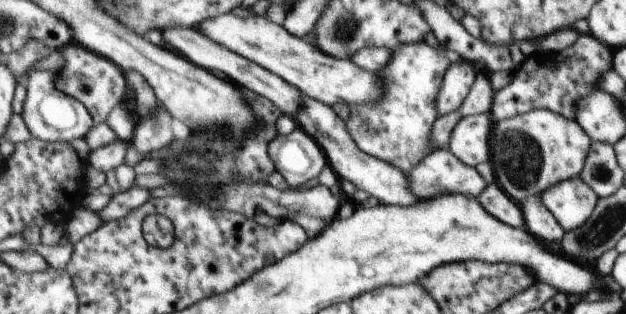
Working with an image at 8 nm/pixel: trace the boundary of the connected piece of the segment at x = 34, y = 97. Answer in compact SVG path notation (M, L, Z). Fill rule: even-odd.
M36 71L29 74L25 86L27 100L24 105L24 116L32 137L47 142L72 143L78 138L87 139L89 133L97 126L94 116L80 99L73 98L57 88L56 71Z

